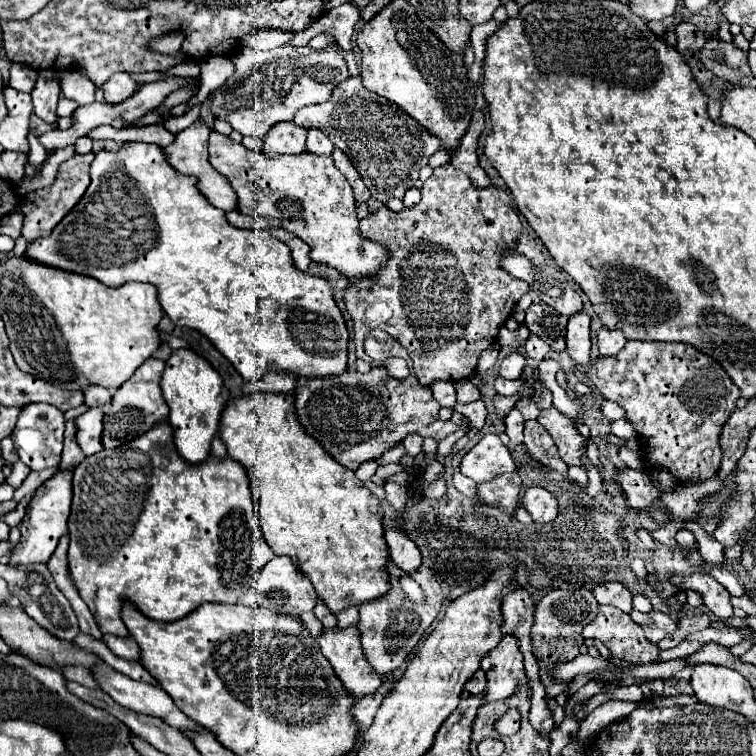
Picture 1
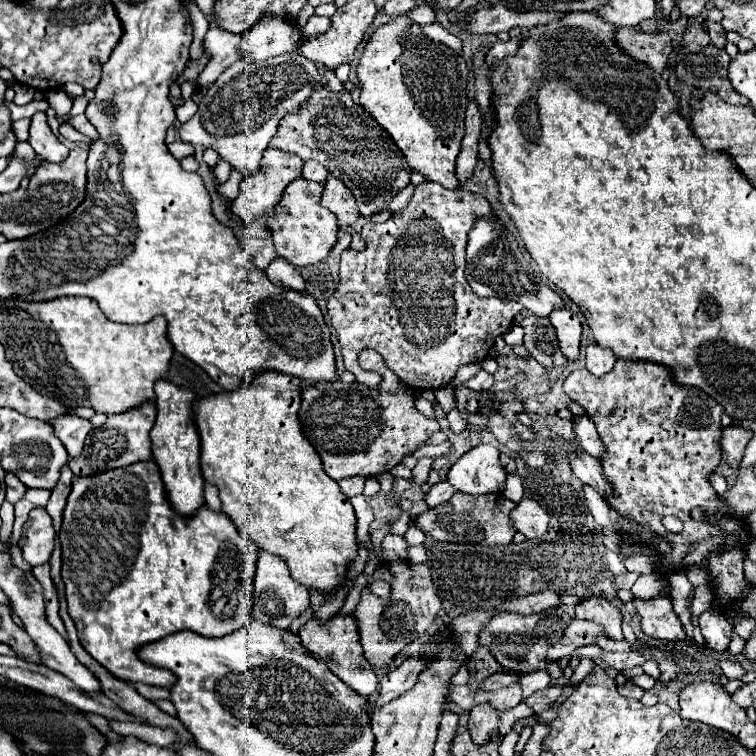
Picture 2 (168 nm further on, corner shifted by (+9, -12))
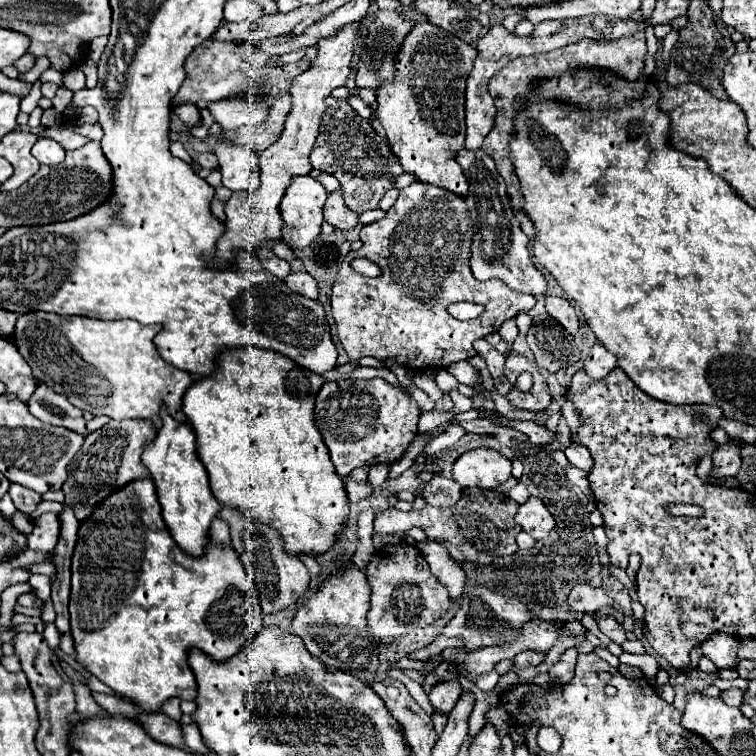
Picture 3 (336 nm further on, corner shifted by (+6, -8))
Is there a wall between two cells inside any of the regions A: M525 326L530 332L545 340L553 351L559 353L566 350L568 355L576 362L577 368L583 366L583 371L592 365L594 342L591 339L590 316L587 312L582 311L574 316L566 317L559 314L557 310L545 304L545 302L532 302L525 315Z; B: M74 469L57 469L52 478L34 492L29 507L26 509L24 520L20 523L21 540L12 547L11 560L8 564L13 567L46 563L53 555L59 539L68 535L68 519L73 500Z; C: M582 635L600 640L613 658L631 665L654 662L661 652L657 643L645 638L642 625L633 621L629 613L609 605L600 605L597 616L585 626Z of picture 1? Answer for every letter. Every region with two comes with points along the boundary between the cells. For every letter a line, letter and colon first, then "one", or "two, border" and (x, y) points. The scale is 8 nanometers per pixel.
A: two, border (568, 317), (564, 336), (566, 349)
B: one
C: one

